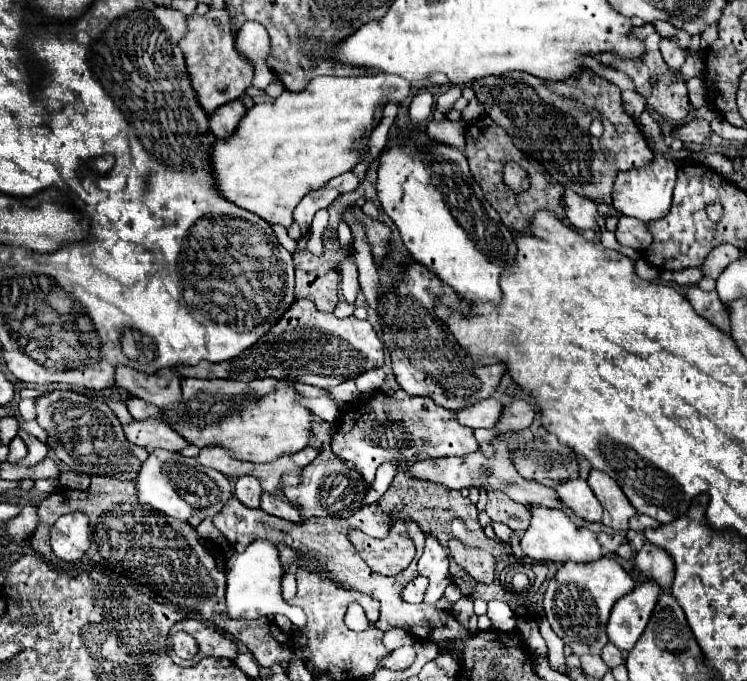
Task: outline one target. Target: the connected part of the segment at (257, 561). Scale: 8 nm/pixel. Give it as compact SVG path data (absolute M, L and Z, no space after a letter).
M255 540L245 552L231 552L225 564L225 574L227 574L227 592L225 592L225 612L229 618L233 620L255 620L261 616L275 616L275 614L283 614L298 628L301 633L299 636L299 648L303 652L303 660L307 662L307 633L305 632L306 616L299 607L289 606L283 598L281 598L281 564L279 564L279 552L275 548L275 544L265 542L265 540Z

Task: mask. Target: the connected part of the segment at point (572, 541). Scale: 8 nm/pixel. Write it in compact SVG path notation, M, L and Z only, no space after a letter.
M529 506L531 524L521 538L523 552L533 560L551 560L555 564L575 562L575 564L589 564L603 558L603 550L593 532L585 528L577 528L561 510L551 510L543 506Z

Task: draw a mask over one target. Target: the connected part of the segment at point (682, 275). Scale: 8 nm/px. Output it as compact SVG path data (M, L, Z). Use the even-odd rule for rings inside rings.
M700 267L687 268L680 271L665 270L660 275L664 282L675 282L679 285L697 284L704 274Z

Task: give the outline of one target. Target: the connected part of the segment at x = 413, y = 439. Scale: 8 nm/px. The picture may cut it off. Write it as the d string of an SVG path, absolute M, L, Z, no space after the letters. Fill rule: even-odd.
M381 390L375 392L369 404L361 400L351 404L351 410L341 416L341 424L337 424L337 434L331 442L331 448L337 456L347 462L353 462L357 470L363 474L365 482L373 484L375 470L383 460L391 458L409 458L405 444L421 444L421 440L429 440L433 448L441 448L441 456L467 456L477 452L479 444L473 436L471 428L465 428L455 412L437 406L429 396L411 396L403 390Z

